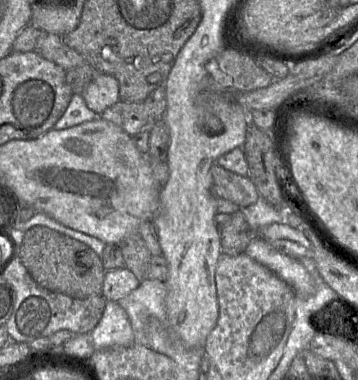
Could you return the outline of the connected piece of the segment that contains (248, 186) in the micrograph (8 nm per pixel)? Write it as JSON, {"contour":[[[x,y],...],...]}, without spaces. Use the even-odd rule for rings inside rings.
{"contour":[[[216,164],[211,167],[212,194],[218,199],[227,199],[240,208],[250,206],[259,198],[256,186],[247,176],[240,176]]]}

